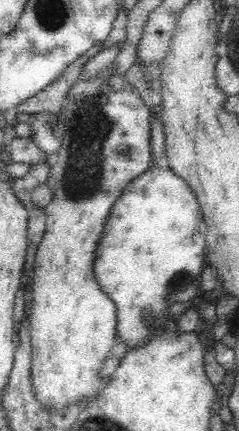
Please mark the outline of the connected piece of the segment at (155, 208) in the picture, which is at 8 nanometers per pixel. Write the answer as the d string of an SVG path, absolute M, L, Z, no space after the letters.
M152 164L123 186L107 214L103 234L95 246L93 274L103 293L115 303L116 339L122 340L129 351L146 345L151 337L175 325L177 317L170 312L175 300L169 298L199 281L205 266L206 228L193 190L171 169Z

